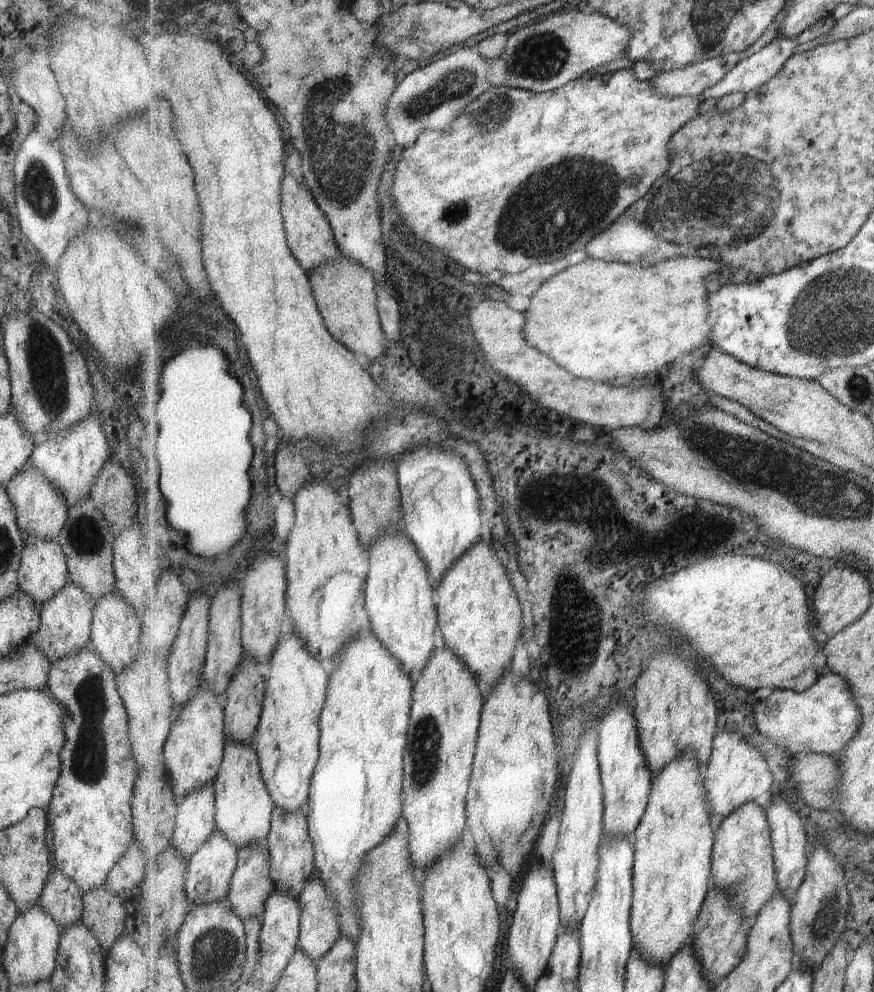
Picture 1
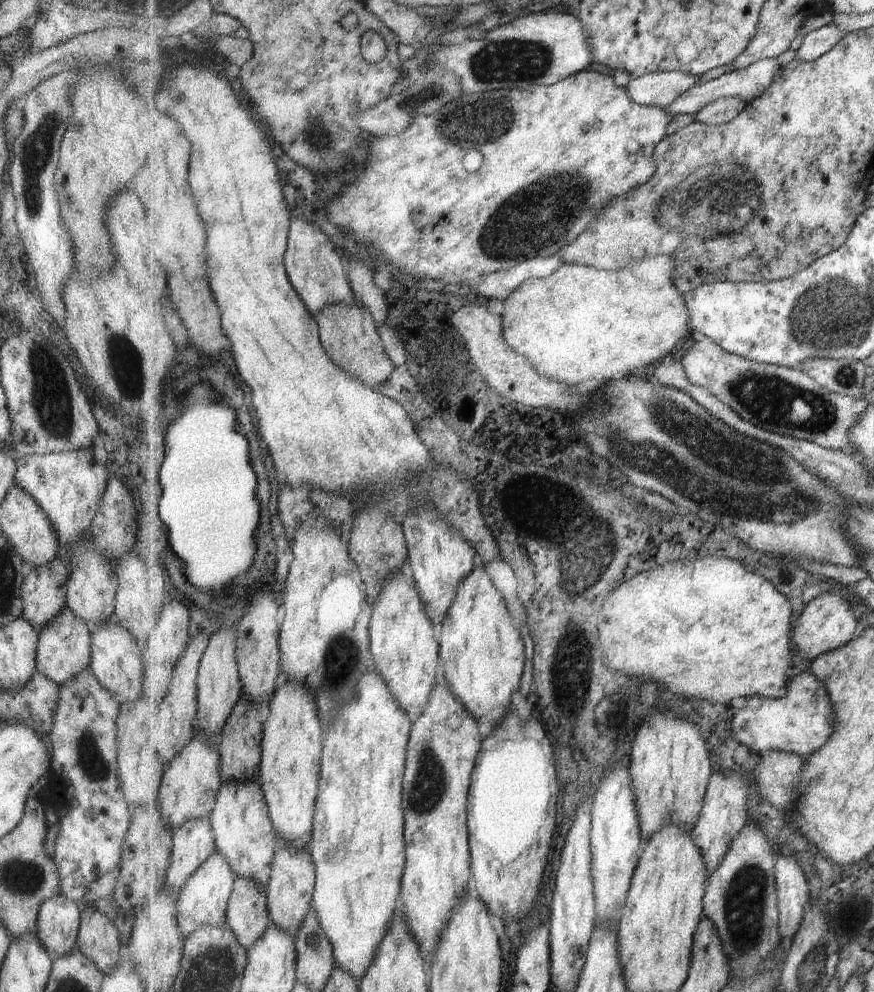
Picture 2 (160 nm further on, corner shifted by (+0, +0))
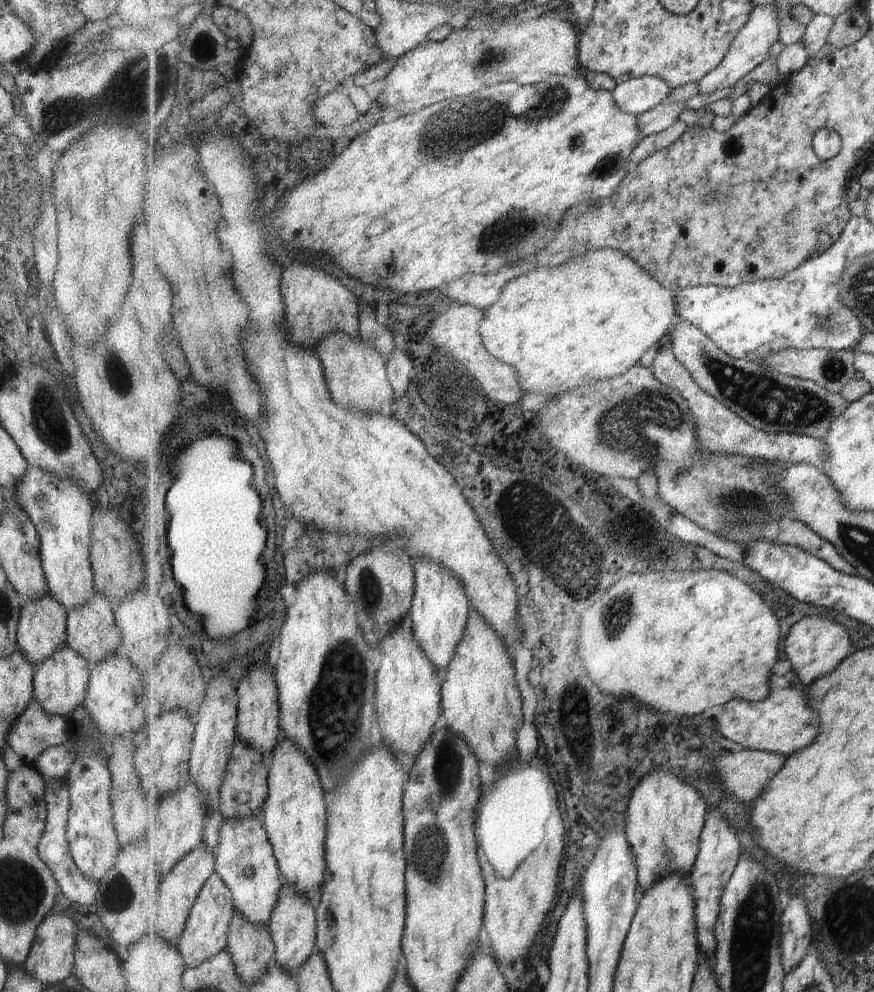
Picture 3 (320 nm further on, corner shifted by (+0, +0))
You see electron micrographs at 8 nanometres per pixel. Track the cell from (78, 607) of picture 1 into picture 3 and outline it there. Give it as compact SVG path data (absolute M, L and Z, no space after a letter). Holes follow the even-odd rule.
M65 644L34 666L32 698L47 714L65 718L84 701L89 671L89 662Z

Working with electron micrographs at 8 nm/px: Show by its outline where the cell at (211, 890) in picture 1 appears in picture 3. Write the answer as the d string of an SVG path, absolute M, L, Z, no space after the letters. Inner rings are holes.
M215 871L201 889L178 944L187 968L193 969L201 966L208 959L212 959L223 951L228 951L228 934L235 910L232 890L229 890L224 878L221 878L221 875Z

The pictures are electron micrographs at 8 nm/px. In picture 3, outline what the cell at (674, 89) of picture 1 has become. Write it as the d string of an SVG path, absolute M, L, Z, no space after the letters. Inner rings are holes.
M646 76L618 84L612 93L616 105L622 111L638 115L667 101L671 89L664 80Z

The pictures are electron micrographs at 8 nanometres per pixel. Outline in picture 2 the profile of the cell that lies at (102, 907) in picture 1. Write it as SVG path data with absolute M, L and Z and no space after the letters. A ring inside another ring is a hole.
M89 907L80 912L75 948L105 976L122 958L122 945L111 920Z

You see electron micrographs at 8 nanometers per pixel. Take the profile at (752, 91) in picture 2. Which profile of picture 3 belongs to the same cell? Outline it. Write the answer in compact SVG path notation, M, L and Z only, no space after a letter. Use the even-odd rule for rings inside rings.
M663 101L655 108L636 115L643 136L651 136L651 134L671 128L677 122L677 118L679 118L683 109L685 109L685 101L676 103Z

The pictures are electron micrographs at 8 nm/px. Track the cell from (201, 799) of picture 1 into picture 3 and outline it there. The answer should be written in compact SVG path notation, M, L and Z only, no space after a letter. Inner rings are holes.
M199 845L174 867L161 883L159 900L159 924L157 934L162 939L178 948L181 935L184 933L191 910L195 906L201 889L216 871L216 856L205 845Z

